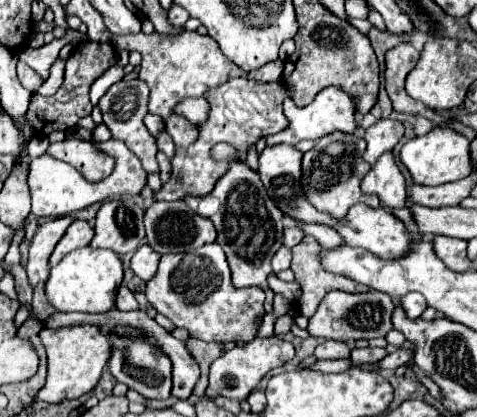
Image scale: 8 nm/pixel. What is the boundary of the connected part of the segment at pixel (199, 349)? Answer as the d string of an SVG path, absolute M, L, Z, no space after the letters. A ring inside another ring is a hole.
M189 337L185 341L189 353L193 355L193 359L199 363L201 367L201 379L195 385L195 393L201 393L201 397L205 395L205 387L207 387L207 375L209 375L209 365L221 355L221 343L205 343L199 339Z

